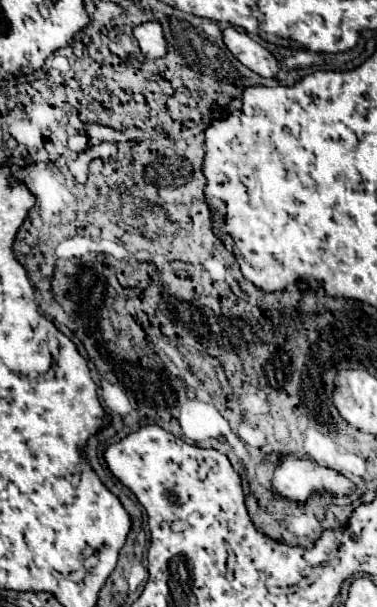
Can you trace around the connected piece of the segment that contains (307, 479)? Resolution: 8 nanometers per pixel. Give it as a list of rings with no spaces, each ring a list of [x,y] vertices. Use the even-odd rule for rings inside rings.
[[[287,455],[283,457],[283,463],[275,467],[271,487],[273,491],[289,499],[295,499],[297,503],[303,503],[315,489],[325,489],[335,495],[345,495],[351,491],[353,485],[343,475],[331,469],[323,469],[311,461]]]

